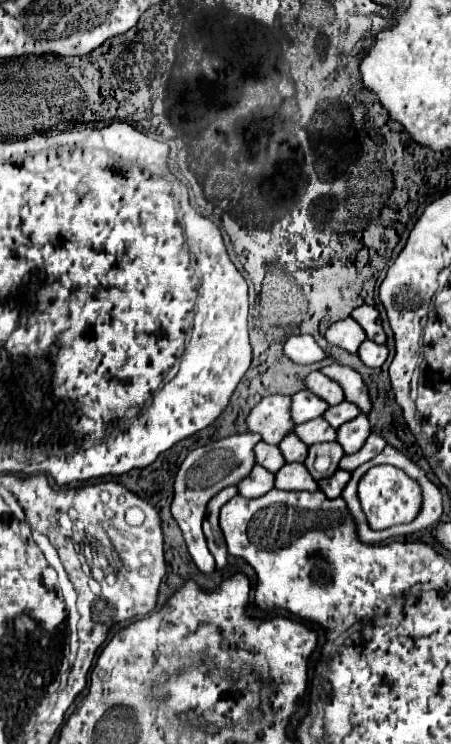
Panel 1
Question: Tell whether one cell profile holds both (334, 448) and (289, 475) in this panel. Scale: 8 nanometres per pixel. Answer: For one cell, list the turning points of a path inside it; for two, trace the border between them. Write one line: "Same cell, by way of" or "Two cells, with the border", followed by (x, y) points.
Two cells, with the border (304, 463), (305, 467), (308, 469), (308, 472), (310, 472), (310, 474), (312, 475), (312, 478), (317, 481)

